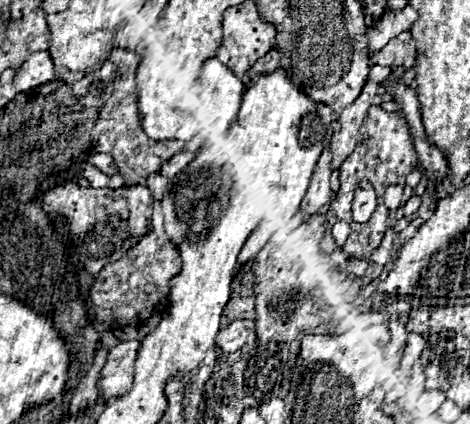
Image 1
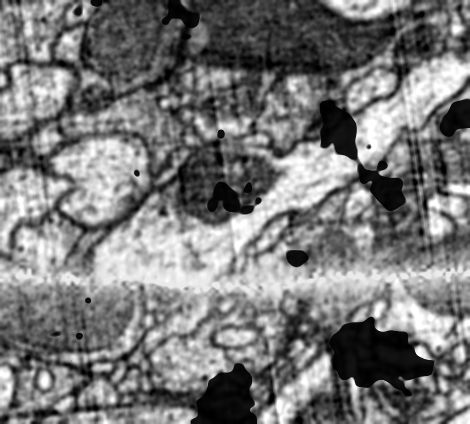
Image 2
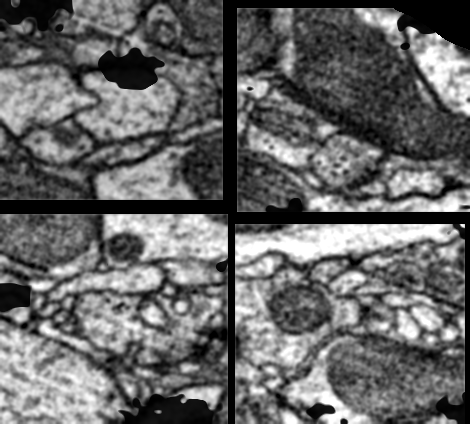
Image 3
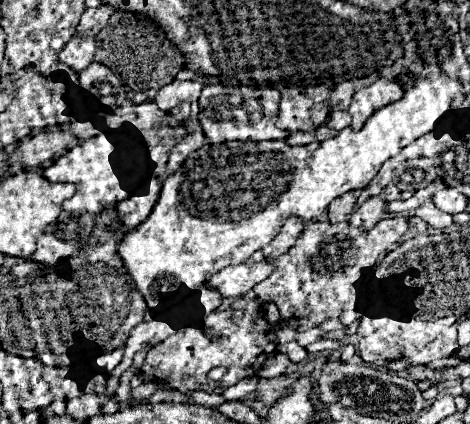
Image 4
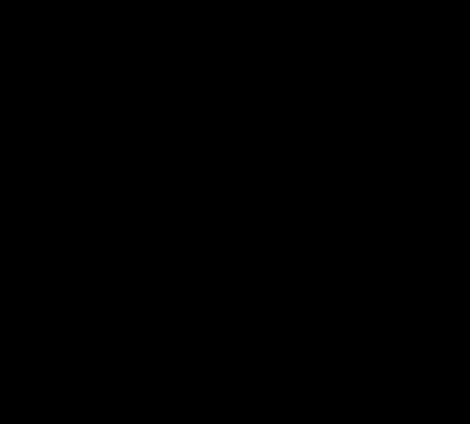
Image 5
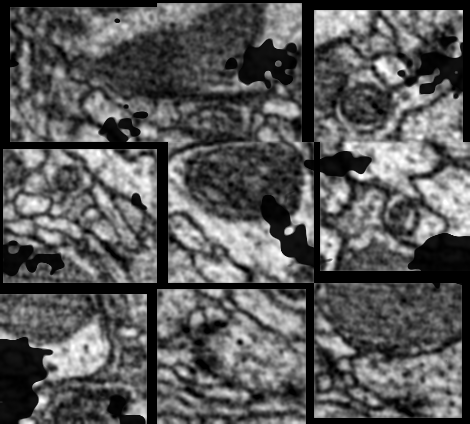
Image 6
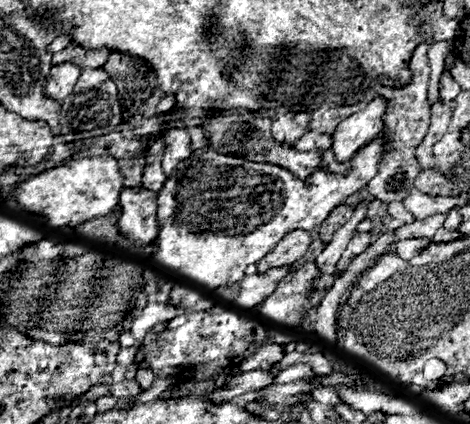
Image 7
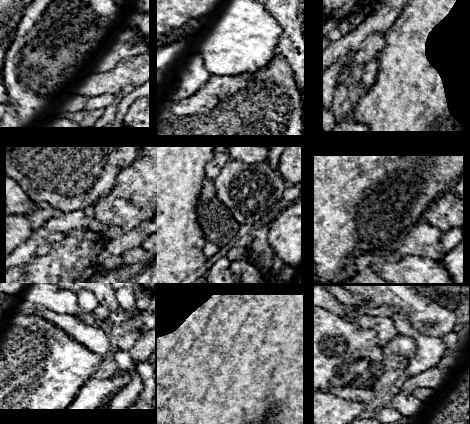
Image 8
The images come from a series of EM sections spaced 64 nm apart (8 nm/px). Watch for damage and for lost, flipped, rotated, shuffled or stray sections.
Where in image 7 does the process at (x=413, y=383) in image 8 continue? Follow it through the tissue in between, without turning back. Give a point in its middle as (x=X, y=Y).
(x=419, y=228)

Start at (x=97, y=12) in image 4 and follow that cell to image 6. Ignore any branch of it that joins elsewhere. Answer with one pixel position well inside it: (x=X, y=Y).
(x=375, y=43)

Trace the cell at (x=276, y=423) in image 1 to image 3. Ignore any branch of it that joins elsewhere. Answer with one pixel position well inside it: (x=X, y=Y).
(x=406, y=328)

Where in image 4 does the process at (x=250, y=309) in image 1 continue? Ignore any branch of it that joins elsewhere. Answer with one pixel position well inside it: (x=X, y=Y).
(x=341, y=209)

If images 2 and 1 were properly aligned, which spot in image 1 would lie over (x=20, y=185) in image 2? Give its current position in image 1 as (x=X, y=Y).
(x=185, y=22)

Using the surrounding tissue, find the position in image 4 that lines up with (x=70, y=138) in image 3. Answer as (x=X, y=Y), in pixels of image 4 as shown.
(x=71, y=230)

